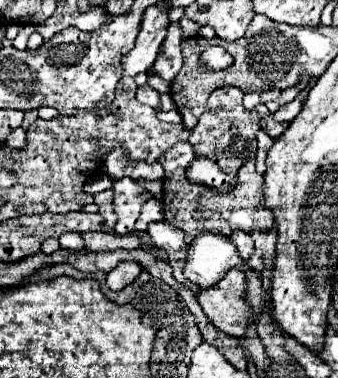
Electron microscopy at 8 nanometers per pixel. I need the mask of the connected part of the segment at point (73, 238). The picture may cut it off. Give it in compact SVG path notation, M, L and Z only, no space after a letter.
M65 233L59 237L59 243L63 249L83 249L81 233Z

